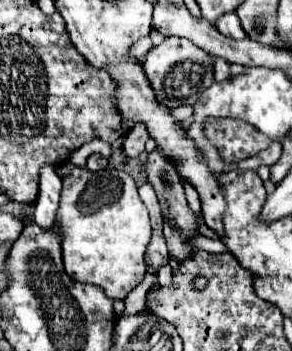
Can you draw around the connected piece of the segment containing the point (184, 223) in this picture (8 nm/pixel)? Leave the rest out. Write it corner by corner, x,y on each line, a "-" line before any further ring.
153,151
153,153
147,155
147,161
143,165
143,173
145,173
145,179
151,183
153,191
157,193
157,199
159,199
159,205
161,205
161,211
163,211
163,235
165,235
169,253
177,259
177,263
181,263
181,259
187,259
189,253
193,251
187,245
187,241
189,241
189,237
197,235
199,217
193,215
189,205
187,205
185,191
183,191
183,185
181,185
181,179
179,179
175,167
163,155
159,155
159,151

